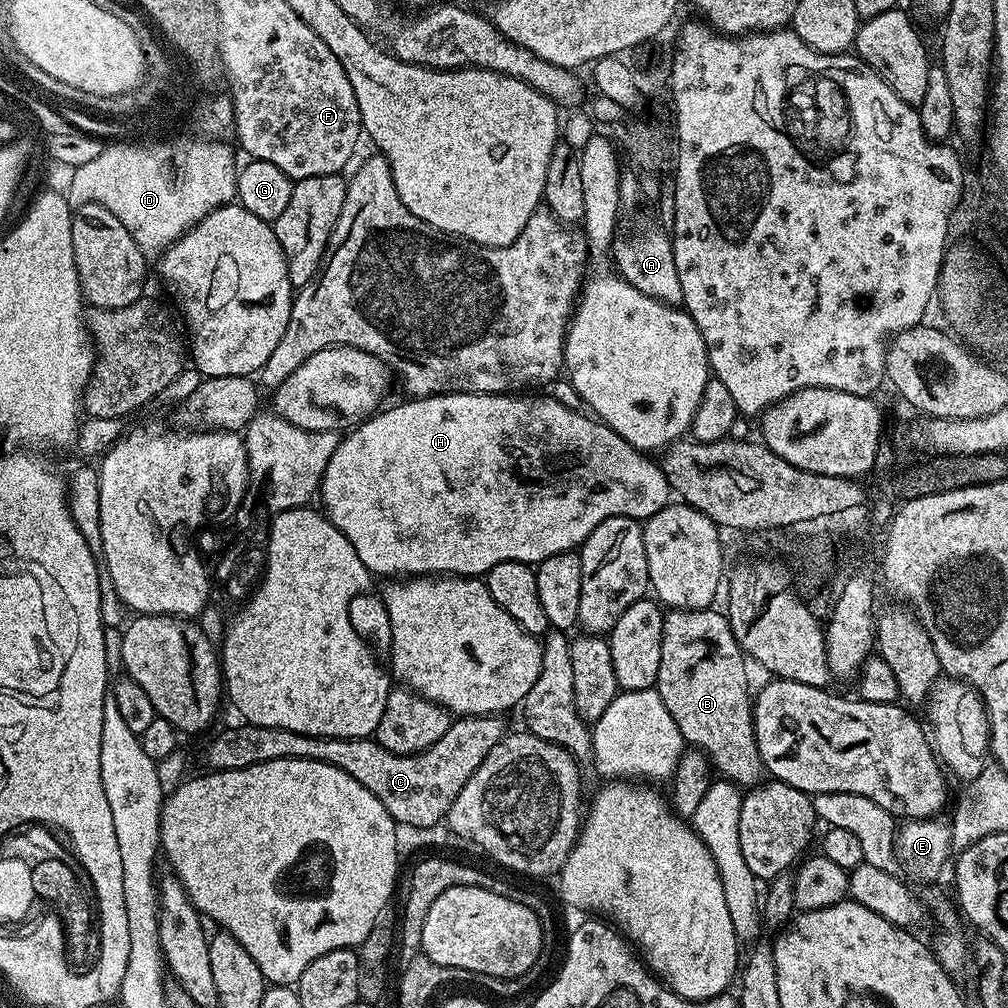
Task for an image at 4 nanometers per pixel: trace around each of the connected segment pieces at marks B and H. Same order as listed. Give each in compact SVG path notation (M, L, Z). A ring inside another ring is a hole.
M715 607L704 608L702 610L682 610L681 608L674 608L665 611L664 621L662 622L662 662L658 666L658 678L655 682L656 692L662 698L662 702L666 702L666 710L670 710L670 718L674 718L674 722L678 726L678 730L682 734L685 745L699 748L708 756L709 762L717 773L720 772L725 781L731 782L741 789L747 790L759 783L765 775L764 763L758 754L758 746L756 745L756 725L752 723L752 709L754 707L753 701L750 699L750 692L748 696L748 668L744 652L738 646L738 642L732 633L732 627L728 621L727 615L723 611L716 612Z
M445 392L443 394L433 394L431 396L422 396L419 398L405 399L405 404L396 404L393 408L385 407L383 410L377 411L368 417L367 420L355 425L341 439L338 447L334 450L334 454L330 458L330 462L324 471L324 480L320 483L318 493L319 499L324 499L322 505L323 511L334 526L338 526L338 530L342 530L342 534L346 534L346 538L350 542L350 546L354 546L354 551L358 554L358 558L362 558L362 566L366 566L369 573L373 577L388 576L384 578L396 578L403 574L405 577L413 576L432 576L433 574L443 574L446 576L470 576L473 578L483 577L494 566L498 566L498 562L503 560L512 560L515 556L524 556L524 508L532 508L532 518L534 518L534 508L536 508L536 518L538 524L592 524L599 526L596 516L602 517L604 520L611 516L630 516L634 520L641 522L653 516L657 508L665 508L670 503L670 489L668 479L664 473L663 467L659 463L656 464L651 455L639 452L634 446L630 446L628 442L622 439L618 434L614 434L614 430L610 430L605 424L597 422L591 415L585 414L583 411L567 409L562 406L561 402L553 400L548 394L536 396L540 394L481 394L479 392Z

